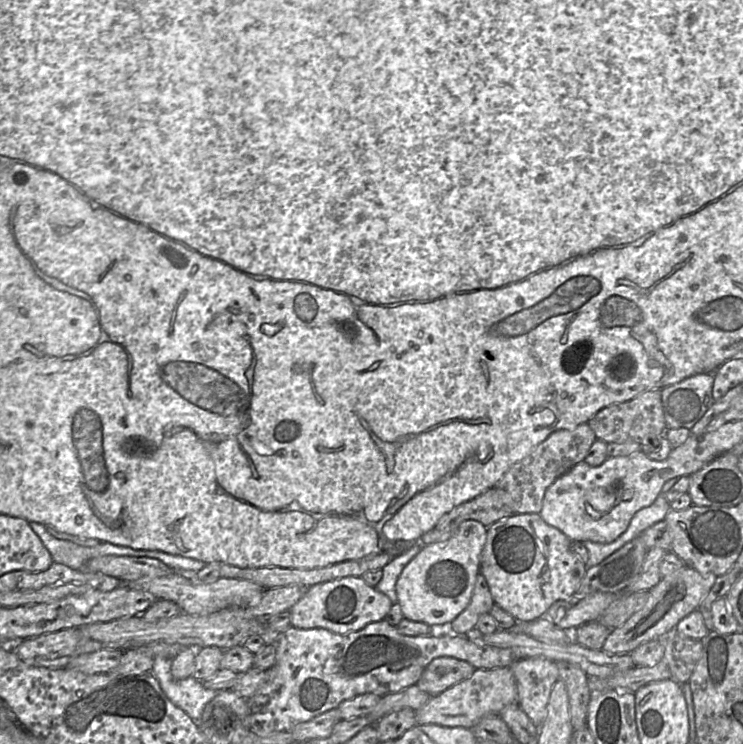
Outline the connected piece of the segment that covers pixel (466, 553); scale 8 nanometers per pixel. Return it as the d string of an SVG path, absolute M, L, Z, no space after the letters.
M476 520L463 521L448 539L421 545L421 551L404 567L396 582L397 603L404 618L432 627L446 626L468 606L480 574L480 558L487 528Z

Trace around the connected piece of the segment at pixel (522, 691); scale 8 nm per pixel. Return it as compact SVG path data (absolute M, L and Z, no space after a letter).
M543 657L516 659L510 666L517 683L518 704L540 726L547 716L551 690L559 679L555 661Z

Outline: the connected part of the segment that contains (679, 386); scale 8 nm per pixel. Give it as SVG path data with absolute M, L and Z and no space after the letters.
M698 374L661 390L666 429L691 429L714 403L714 374Z

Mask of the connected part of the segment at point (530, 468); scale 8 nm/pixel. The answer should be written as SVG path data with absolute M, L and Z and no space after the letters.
M587 423L581 424L572 430L560 430L552 433L546 440L535 447L528 456L512 465L494 487L503 504L510 511L510 514L539 514L542 508L543 498L548 487L572 467L584 461L595 440L596 436Z

